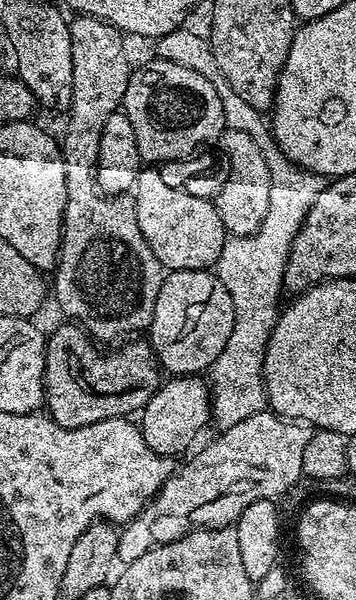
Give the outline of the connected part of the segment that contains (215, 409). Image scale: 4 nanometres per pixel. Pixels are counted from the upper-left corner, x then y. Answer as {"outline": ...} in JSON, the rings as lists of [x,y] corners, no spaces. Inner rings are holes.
{"outline":[[[183,26],[166,36],[157,39],[155,55],[181,64],[198,72],[198,76],[206,76],[210,84],[214,84],[214,92],[222,100],[224,124],[230,130],[244,130],[262,148],[266,156],[266,164],[270,168],[270,208],[268,215],[259,230],[241,238],[232,236],[225,241],[222,252],[214,267],[217,278],[226,284],[226,292],[230,292],[230,300],[234,300],[234,332],[230,332],[230,340],[226,340],[226,348],[214,360],[210,371],[210,393],[212,396],[212,418],[217,427],[224,429],[233,427],[246,416],[254,416],[265,409],[268,404],[264,387],[264,353],[270,340],[276,319],[280,317],[282,301],[280,294],[285,293],[284,273],[292,245],[310,212],[314,200],[326,185],[325,175],[316,174],[313,170],[304,170],[289,160],[280,150],[270,129],[267,117],[254,104],[246,104],[238,92],[227,82],[218,69],[218,60],[214,57],[211,41],[204,35],[188,30]]]}

